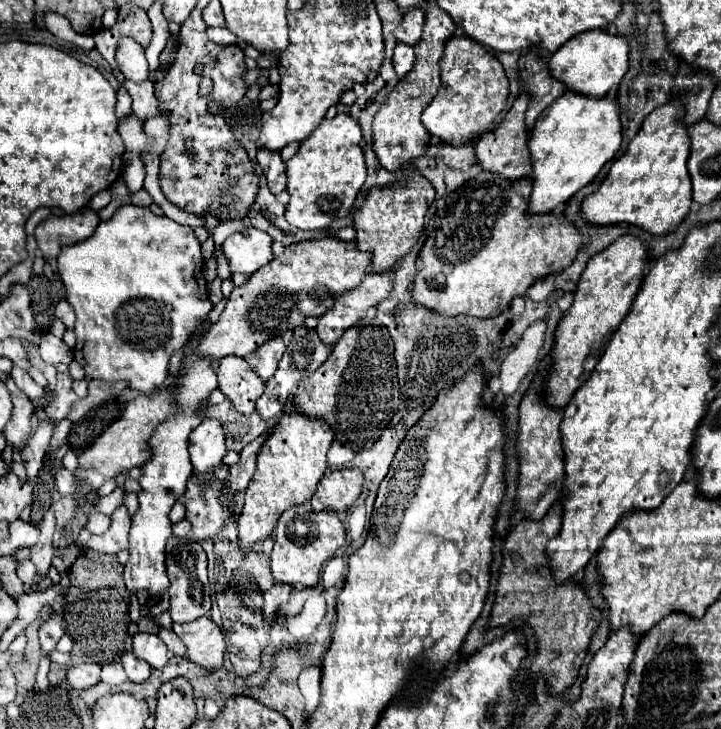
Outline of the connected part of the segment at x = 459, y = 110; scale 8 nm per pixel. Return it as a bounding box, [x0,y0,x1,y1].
[421,36,509,146]

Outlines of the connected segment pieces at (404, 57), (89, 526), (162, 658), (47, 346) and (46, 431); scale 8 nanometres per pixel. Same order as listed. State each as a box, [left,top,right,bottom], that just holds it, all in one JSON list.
[[393,42,415,78],[85,512,110,535],[133,634,169,670],[39,332,73,366],[21,420,53,478]]

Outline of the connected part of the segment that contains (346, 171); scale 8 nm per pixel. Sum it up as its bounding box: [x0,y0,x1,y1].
[285,114,365,230]

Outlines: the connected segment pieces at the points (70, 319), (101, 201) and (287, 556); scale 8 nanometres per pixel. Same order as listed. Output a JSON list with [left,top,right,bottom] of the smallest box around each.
[[55,300,75,328],[87,190,111,212],[271,506,345,588]]

